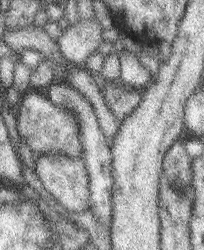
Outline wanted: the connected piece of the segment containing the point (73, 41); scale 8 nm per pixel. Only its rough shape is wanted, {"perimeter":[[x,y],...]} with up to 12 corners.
{"perimeter":[[94,17],[61,30],[55,44],[71,65],[83,65],[102,43]]}

